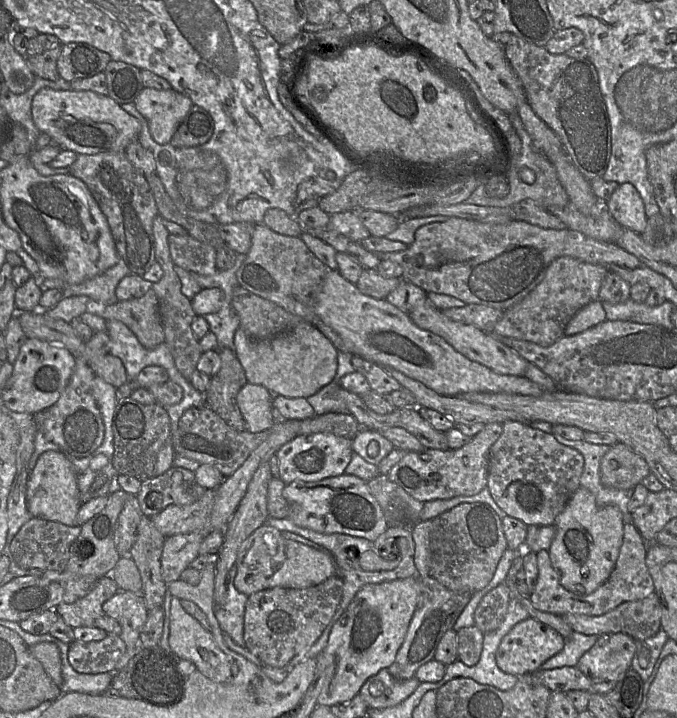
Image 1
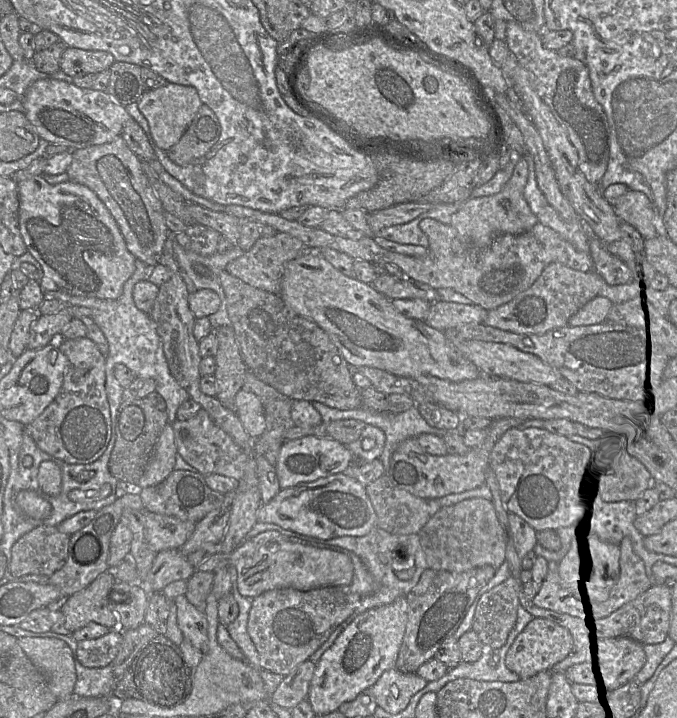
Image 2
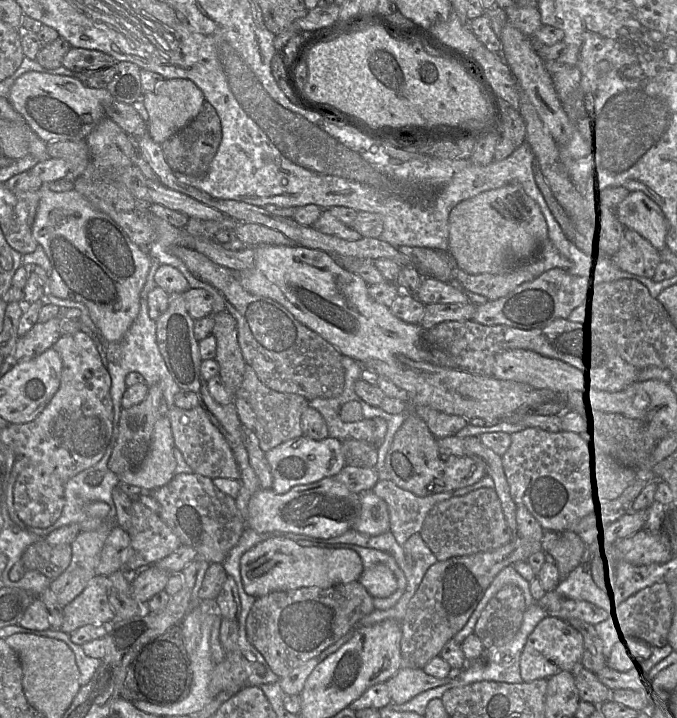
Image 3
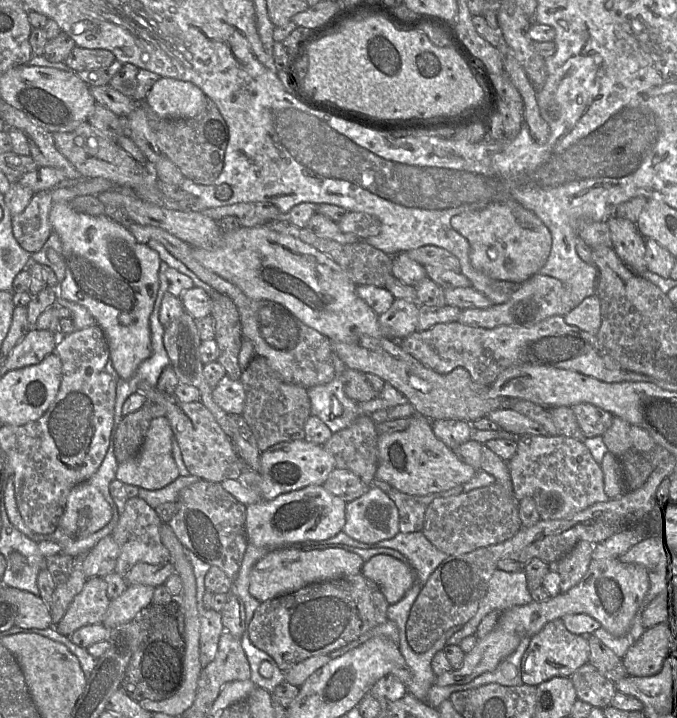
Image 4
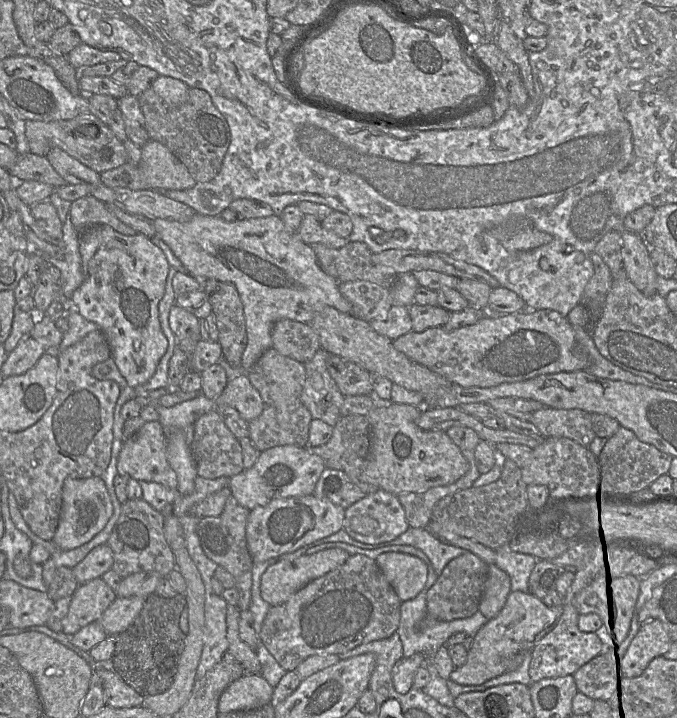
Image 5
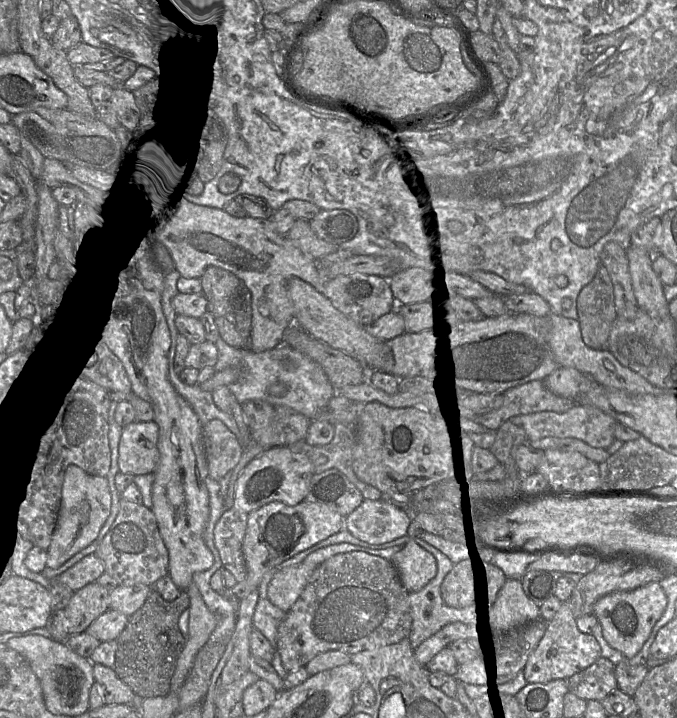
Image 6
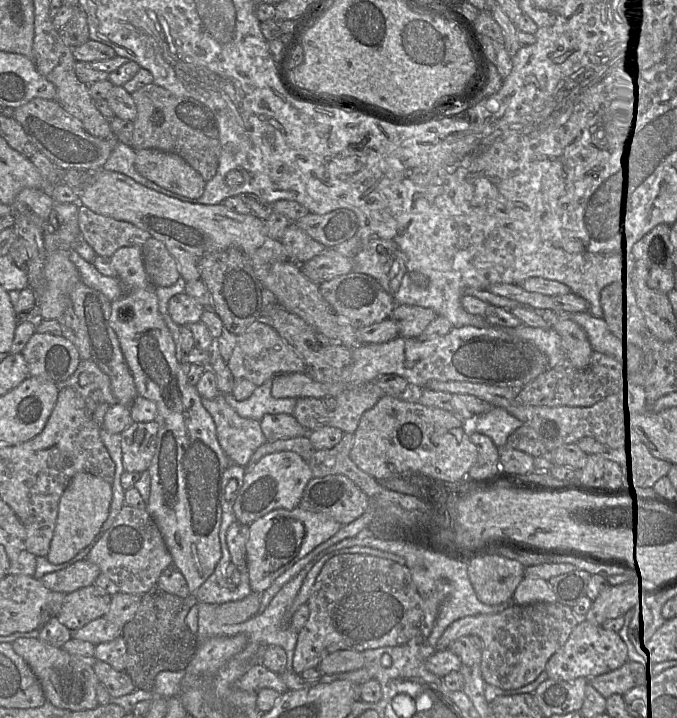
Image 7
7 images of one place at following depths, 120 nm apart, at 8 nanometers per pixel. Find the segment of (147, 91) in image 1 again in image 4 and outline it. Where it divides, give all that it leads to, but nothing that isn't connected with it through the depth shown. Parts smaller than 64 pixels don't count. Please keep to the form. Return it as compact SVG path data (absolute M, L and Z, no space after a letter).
M161 77L148 92L145 103L162 118L190 119L201 111L205 98L191 82Z

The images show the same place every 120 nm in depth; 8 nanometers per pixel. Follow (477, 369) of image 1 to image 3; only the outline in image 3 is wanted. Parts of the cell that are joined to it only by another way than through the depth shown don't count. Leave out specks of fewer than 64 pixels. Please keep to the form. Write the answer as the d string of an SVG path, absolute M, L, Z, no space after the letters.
M259 245L255 248L253 266L236 273L242 287L251 294L271 298L281 304L298 321L334 345L342 355L361 364L369 360L386 361L396 355L404 355L418 362L432 362L421 325L399 319L389 307L374 301L368 293L367 282L342 268L329 253L299 245Z

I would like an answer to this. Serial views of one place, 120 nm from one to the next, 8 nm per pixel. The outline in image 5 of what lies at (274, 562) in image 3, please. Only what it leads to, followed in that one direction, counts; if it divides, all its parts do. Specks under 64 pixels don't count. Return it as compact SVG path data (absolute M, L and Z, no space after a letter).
M332 548L311 555L305 554L294 560L279 560L270 565L261 577L261 597L270 606L281 605L310 582L343 565L349 557L350 554L345 550Z

